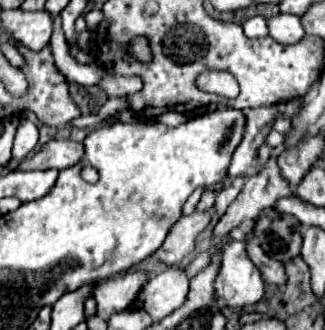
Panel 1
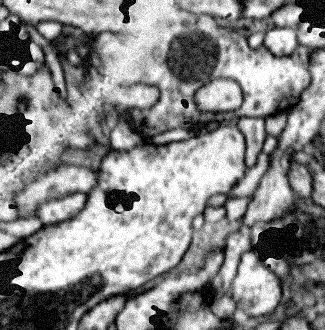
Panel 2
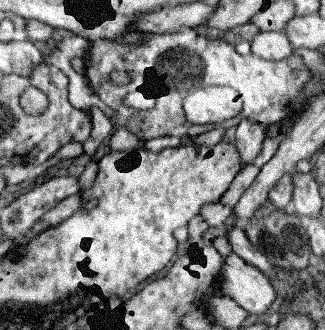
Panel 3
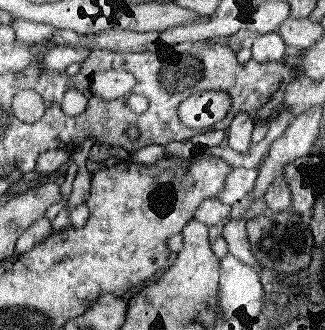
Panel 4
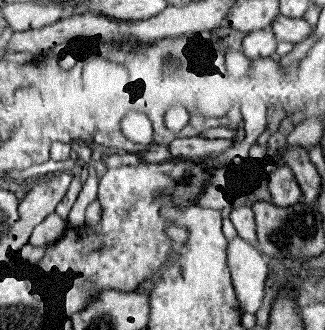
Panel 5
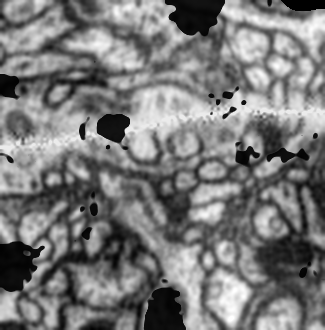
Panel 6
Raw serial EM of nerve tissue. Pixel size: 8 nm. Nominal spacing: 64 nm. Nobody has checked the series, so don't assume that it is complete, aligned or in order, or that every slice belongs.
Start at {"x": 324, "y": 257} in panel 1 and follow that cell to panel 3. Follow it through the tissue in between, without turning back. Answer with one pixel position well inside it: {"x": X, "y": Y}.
{"x": 318, "y": 232}

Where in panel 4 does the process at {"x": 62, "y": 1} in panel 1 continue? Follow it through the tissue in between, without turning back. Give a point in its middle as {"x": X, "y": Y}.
{"x": 33, "y": 33}

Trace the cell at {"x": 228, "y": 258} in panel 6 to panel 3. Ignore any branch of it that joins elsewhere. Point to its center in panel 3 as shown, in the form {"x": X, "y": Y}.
{"x": 241, "y": 244}

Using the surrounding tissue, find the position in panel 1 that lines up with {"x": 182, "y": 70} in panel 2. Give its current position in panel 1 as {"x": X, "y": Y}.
{"x": 170, "y": 57}

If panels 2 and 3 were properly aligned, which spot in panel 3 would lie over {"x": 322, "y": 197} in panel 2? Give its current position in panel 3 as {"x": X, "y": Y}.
{"x": 304, "y": 205}

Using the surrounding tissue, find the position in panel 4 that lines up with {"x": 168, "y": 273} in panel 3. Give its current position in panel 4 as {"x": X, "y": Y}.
{"x": 164, "y": 283}

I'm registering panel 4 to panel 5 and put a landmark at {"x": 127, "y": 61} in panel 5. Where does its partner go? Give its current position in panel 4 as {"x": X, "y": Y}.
{"x": 130, "y": 71}

